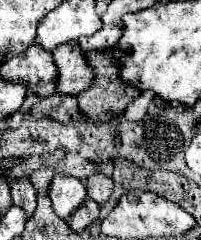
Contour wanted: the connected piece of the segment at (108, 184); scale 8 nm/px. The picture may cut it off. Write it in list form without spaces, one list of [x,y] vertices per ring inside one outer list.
[[[99,172],[99,174],[93,174],[85,180],[85,188],[87,188],[87,198],[91,198],[99,206],[103,206],[113,192],[113,180]]]

